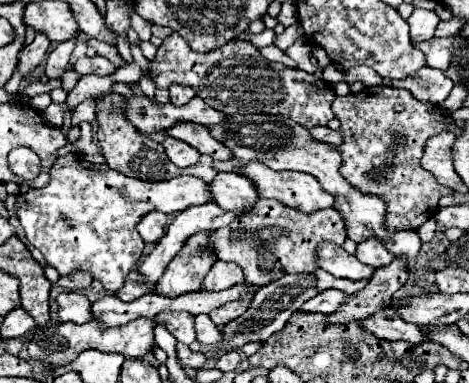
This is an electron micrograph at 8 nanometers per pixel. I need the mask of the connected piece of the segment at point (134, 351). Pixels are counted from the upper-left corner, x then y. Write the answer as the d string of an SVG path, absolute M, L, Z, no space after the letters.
M136 318L134 322L128 322L126 326L110 326L102 328L98 320L92 320L88 324L76 324L76 322L62 322L52 326L36 326L32 328L32 340L28 342L28 354L32 360L40 360L50 366L66 366L68 362L76 360L80 352L84 350L100 350L100 352L118 352L126 358L142 358L146 352L154 346L154 322L150 318Z

